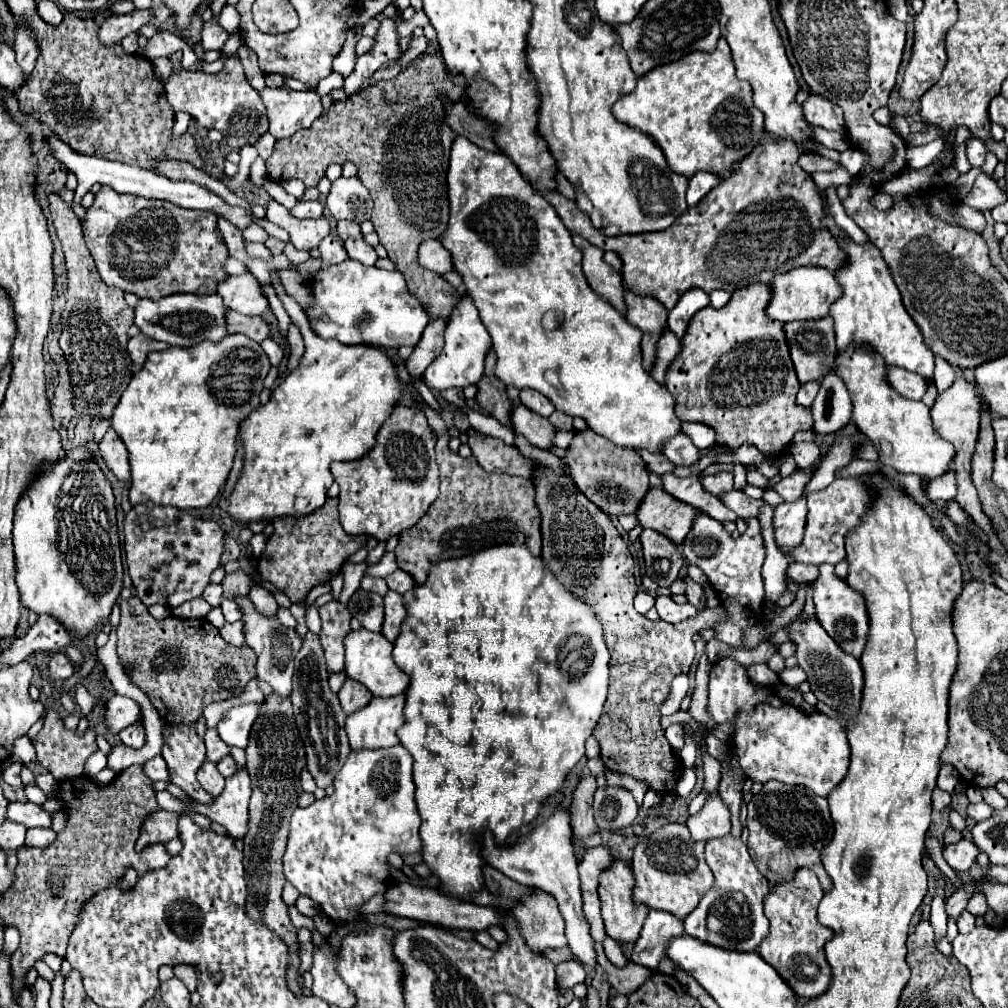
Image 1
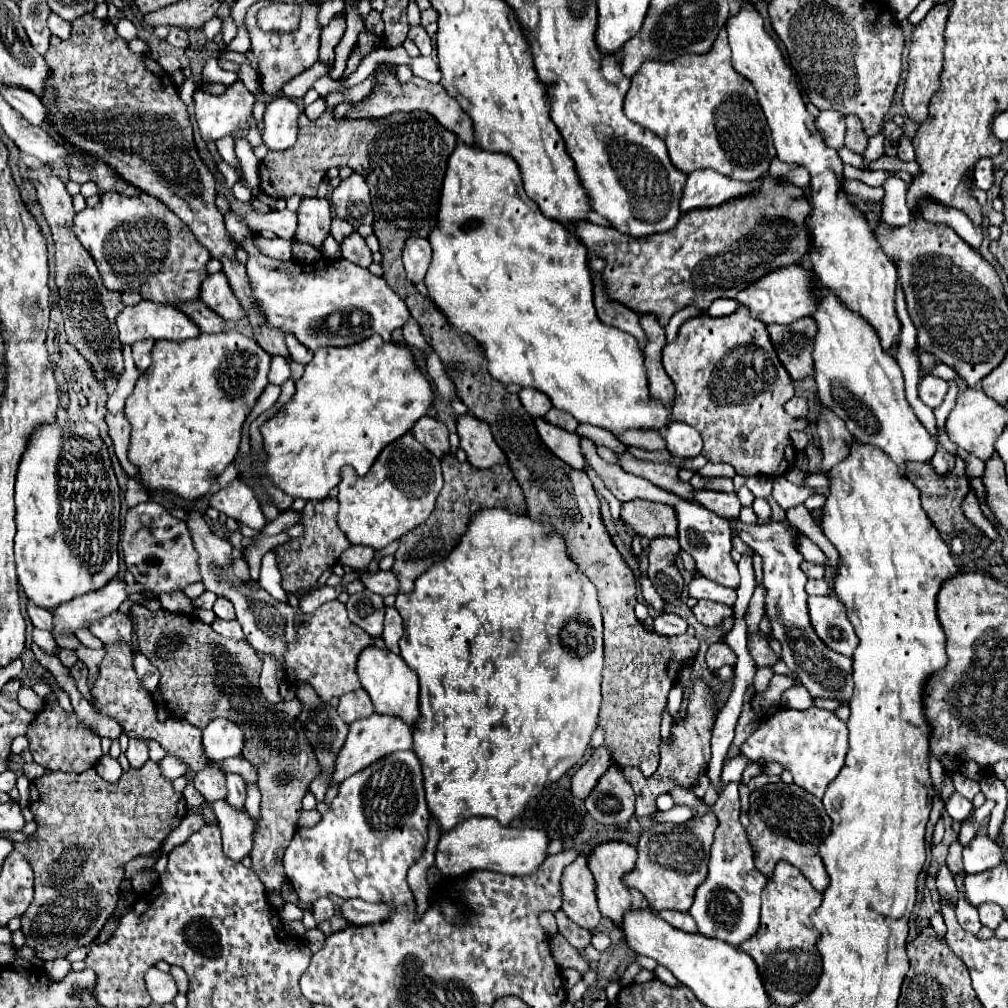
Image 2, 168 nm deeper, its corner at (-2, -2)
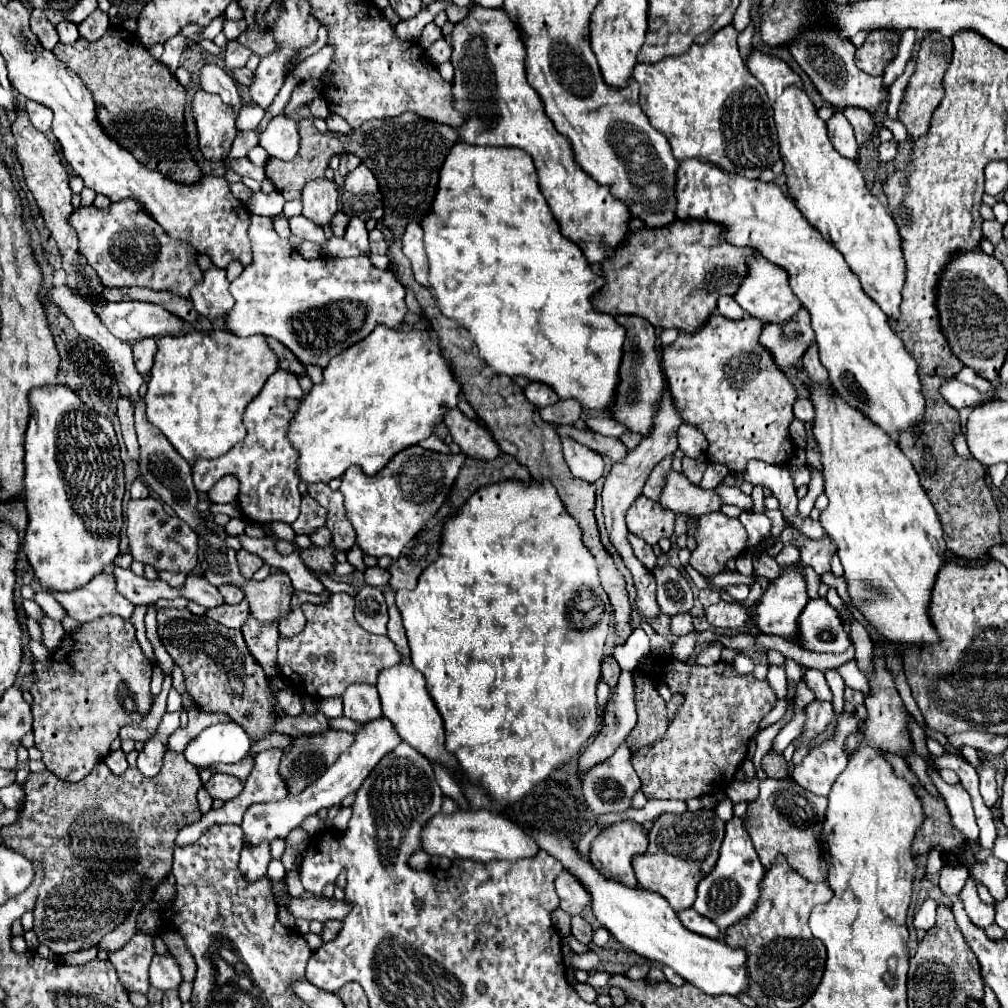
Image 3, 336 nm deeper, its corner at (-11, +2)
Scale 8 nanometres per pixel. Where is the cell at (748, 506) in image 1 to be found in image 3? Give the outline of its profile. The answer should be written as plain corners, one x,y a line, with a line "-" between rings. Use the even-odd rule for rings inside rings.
677,471
667,473
657,503
675,515
691,517
701,517
721,509
721,499
717,499
715,489
701,489

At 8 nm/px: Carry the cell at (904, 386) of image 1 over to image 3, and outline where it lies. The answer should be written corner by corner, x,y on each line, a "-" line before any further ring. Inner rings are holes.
949,379
943,387
941,387
941,395
947,399
949,405
953,405
955,409
963,409
963,407
975,407
987,401
987,395
957,381
957,379

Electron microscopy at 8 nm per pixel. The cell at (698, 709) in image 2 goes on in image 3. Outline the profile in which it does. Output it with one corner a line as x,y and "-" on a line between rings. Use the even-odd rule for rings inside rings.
671,659
663,667
661,679
669,685
671,693
681,693
685,701
669,723
665,737
655,745
637,749
631,757
641,779
641,791
647,799
681,801
723,793
735,781
735,773
747,757
747,743
757,733
759,721
775,707
775,693
751,673
739,675
733,665
723,661
699,667

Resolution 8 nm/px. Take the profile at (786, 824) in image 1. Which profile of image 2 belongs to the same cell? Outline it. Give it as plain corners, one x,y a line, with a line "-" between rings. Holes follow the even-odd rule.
766,783
762,789
750,793
748,815
750,815
748,837
750,837
750,845
754,847
756,869
770,879
776,863
786,861
786,863
798,867
808,877
808,881
820,893
824,893
824,889
830,883
830,877
818,855
818,847
830,835
832,821
826,815
822,801
794,783
790,783
790,785

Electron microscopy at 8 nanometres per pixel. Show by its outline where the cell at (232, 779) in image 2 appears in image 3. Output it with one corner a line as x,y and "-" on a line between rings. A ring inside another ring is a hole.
385,717
377,721
369,721
369,725
363,725
361,731
357,731
357,741
309,787
305,787
303,793
299,795
289,795
283,801
271,801
271,803
257,803
251,805
241,821
243,829
243,843
245,845
259,845
261,841
271,843
273,839
285,839
295,827
301,827
303,819
309,815
317,815
321,809
329,809
333,805
341,805
341,801
349,795
355,793
365,777
373,771
373,767
397,745
401,743
401,737
397,737
393,725

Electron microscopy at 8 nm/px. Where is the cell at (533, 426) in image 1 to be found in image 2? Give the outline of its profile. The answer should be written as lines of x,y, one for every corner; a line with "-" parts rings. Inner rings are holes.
536,419
534,421
536,431
540,435
540,439
544,441
544,445
556,455
560,457
564,463
572,465
574,469
582,469
584,467
584,459
580,455
580,437
576,433
568,433
548,421

